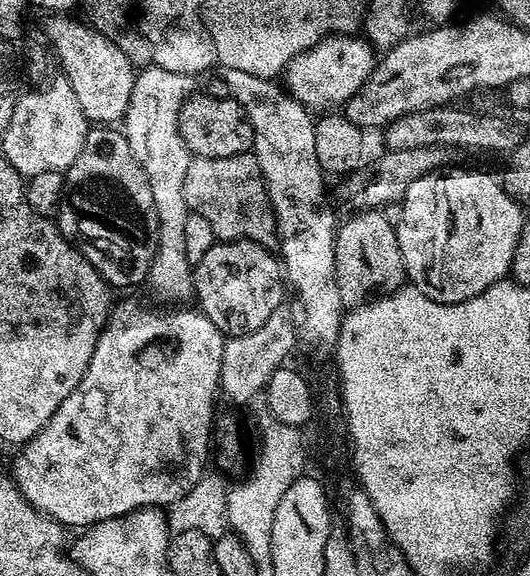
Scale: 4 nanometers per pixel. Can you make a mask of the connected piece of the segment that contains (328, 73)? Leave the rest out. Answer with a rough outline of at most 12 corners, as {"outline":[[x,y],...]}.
{"outline":[[327,36],[282,73],[304,108],[332,110],[364,87],[377,53]]}

